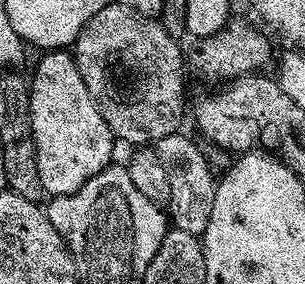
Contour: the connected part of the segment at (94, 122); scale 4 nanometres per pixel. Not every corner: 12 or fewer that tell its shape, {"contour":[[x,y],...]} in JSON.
{"contour":[[69,51],[29,81],[39,179],[79,191],[114,160],[113,132]]}

